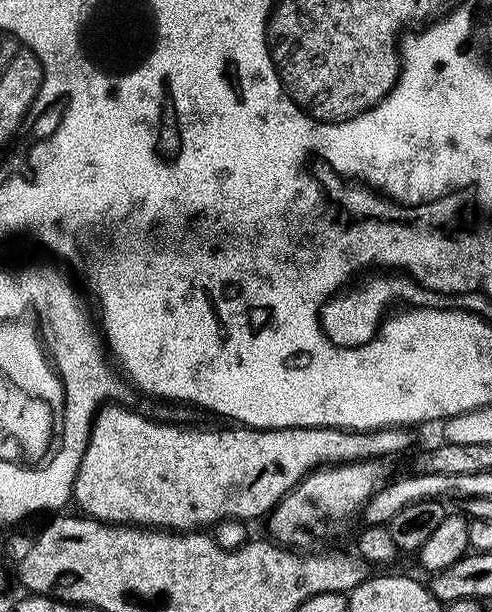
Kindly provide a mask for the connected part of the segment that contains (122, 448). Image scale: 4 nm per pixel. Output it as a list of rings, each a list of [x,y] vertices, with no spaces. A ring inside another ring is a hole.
[[[111,402],[99,409],[95,421],[91,423],[89,446],[85,446],[85,458],[81,458],[81,470],[77,470],[77,478],[73,489],[73,500],[82,515],[99,521],[100,524],[118,524],[120,526],[142,526],[156,530],[195,530],[200,526],[214,526],[220,520],[241,520],[252,522],[260,516],[266,517],[278,504],[285,493],[291,492],[311,472],[324,466],[336,464],[352,464],[358,460],[382,461],[382,456],[395,456],[403,452],[411,444],[411,436],[406,427],[378,428],[372,432],[352,432],[350,428],[249,428],[246,426],[227,426],[231,428],[178,428],[175,424],[162,424],[159,420],[150,420],[131,408],[122,408],[119,402]]]

